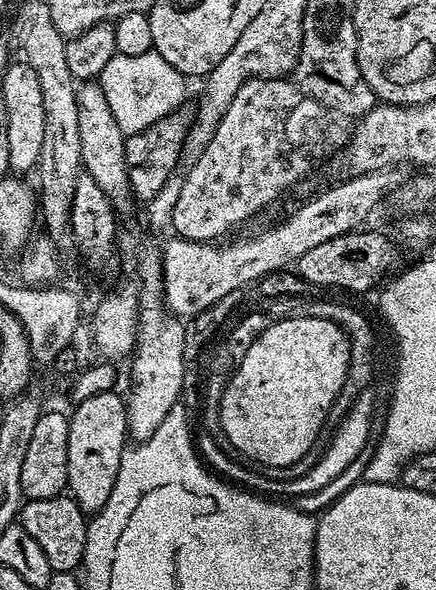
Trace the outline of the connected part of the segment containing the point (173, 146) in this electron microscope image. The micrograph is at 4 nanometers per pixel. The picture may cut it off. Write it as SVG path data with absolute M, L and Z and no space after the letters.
M180 108L157 120L157 124L136 134L126 135L124 164L127 165L127 180L131 185L132 194L140 203L146 204L153 200L153 196L161 192L165 180L169 180L178 171L175 169L179 166L179 157L184 157L187 134L191 131L192 121L192 111Z

